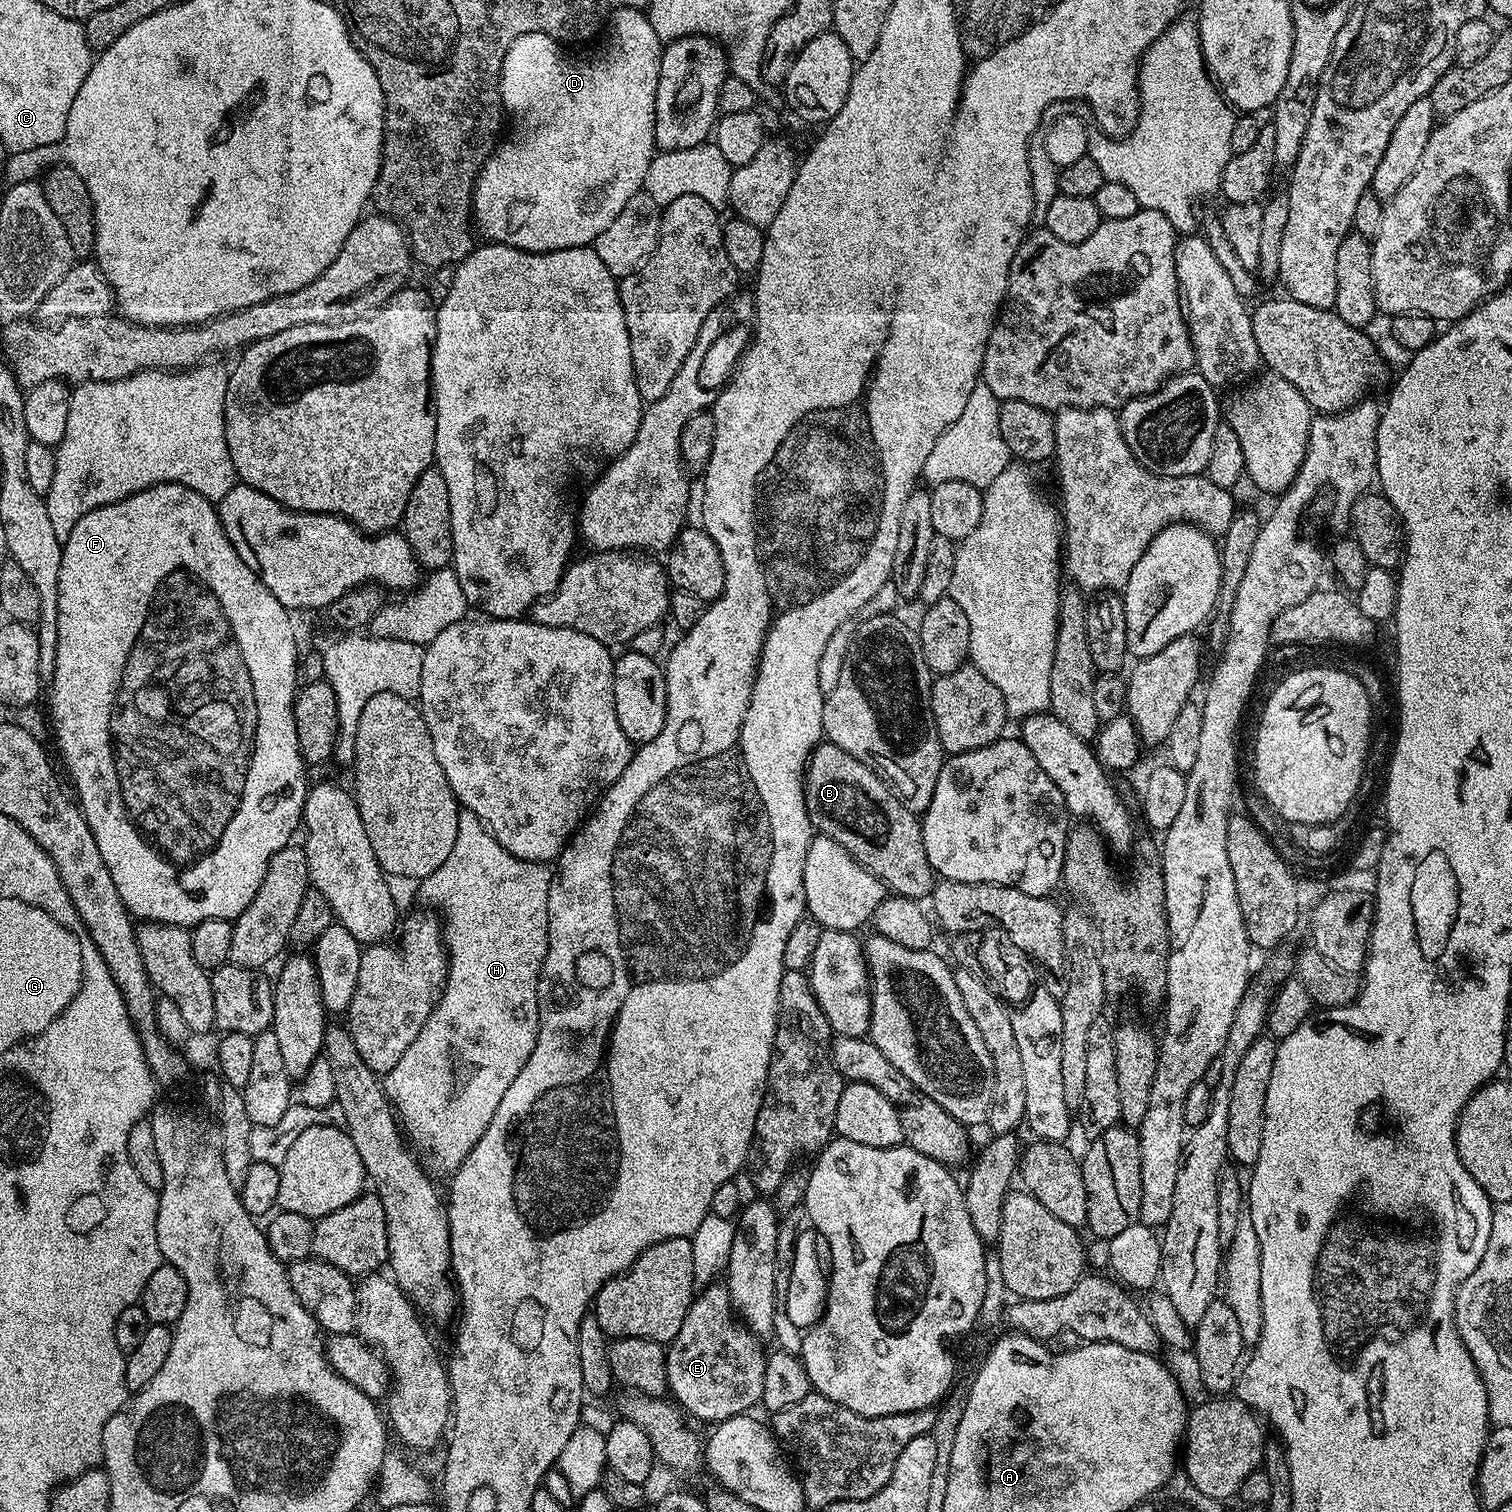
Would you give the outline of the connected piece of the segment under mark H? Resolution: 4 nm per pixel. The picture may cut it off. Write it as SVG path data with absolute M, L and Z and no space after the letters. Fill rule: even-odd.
M463 809L458 818L458 838L454 838L454 850L450 850L446 862L442 862L442 866L438 866L438 870L434 870L434 874L419 881L421 902L428 907L428 910L435 910L442 921L444 950L448 953L448 977L444 980L444 986L438 993L438 999L430 1018L422 1026L418 1038L414 1038L414 1042L410 1042L406 1054L402 1054L402 1058L398 1058L398 1066L383 1073L382 1083L384 1092L388 1096L388 1102L396 1113L396 1119L403 1135L413 1145L416 1143L428 1155L429 1165L427 1164L427 1167L429 1169L437 1168L440 1172L451 1174L460 1167L460 1163L468 1156L468 1151L478 1142L478 1138L482 1138L486 1126L490 1126L490 1118L494 1118L494 1110L498 1110L498 1102L502 1102L506 1090L510 1090L510 1082L514 1082L514 1078L518 1078L518 1070L522 1070L522 1066L526 1066L526 1058L530 1058L530 1054L534 1054L534 1046L538 1042L538 1030L540 1029L538 982L544 959L548 953L548 899L550 898L553 875L553 869L547 863L538 860L523 860L507 852L496 841L495 836L488 831L488 827L472 811Z

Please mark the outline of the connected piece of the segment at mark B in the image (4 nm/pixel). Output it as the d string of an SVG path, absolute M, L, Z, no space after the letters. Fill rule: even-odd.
M817 744L804 769L804 805L813 829L819 835L834 838L834 842L842 845L862 867L873 872L884 883L885 889L898 896L909 896L912 900L923 901L931 897L938 877L926 858L926 846L922 842L921 821L917 813L902 806L902 802L898 802L896 795L883 784L878 774L858 762L858 758L854 758L837 744Z

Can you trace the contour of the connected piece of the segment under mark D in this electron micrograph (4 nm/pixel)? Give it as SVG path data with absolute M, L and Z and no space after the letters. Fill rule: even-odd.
M617 8L611 13L606 24L608 37L604 40L604 48L592 52L589 56L571 56L565 45L559 40L550 38L541 32L522 34L514 38L510 50L506 50L506 58L500 71L500 102L505 113L512 112L512 133L501 139L491 156L482 166L472 191L472 219L477 233L484 235L485 241L494 244L514 246L527 252L553 252L567 248L583 248L591 245L614 222L618 214L622 214L622 206L634 198L636 192L644 187L646 170L650 170L650 162L657 155L656 146L656 95L658 94L658 78L660 77L660 53L662 41L654 34L654 26L650 26L647 15L638 8Z

